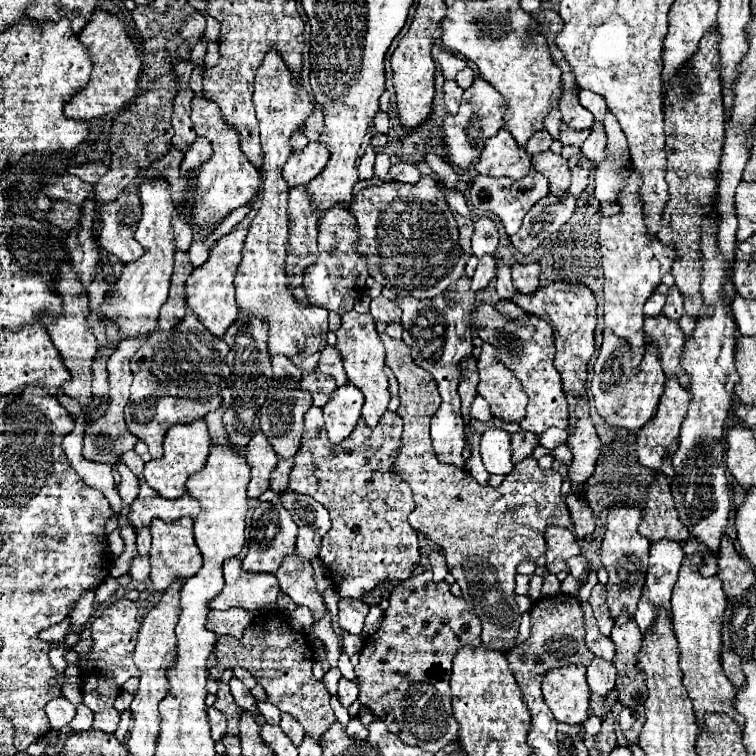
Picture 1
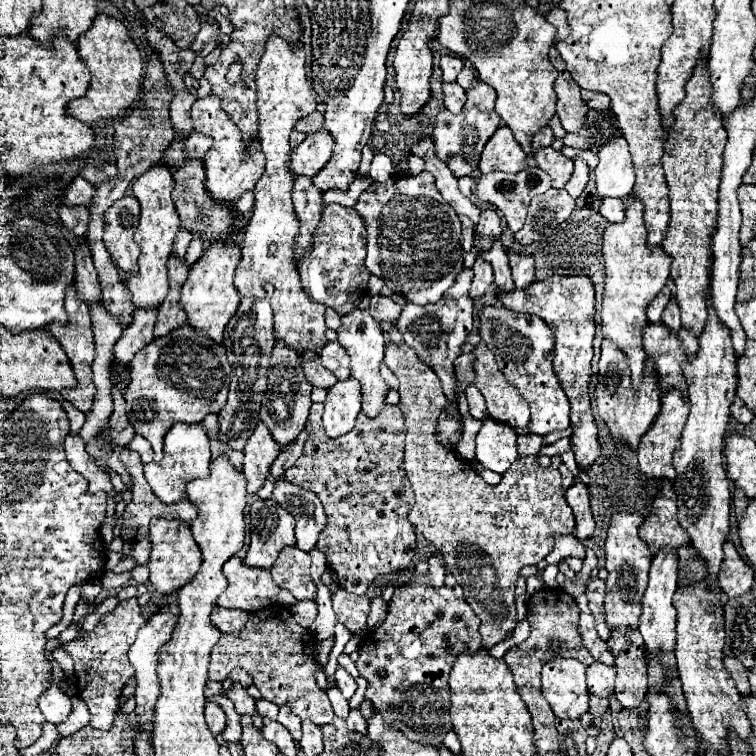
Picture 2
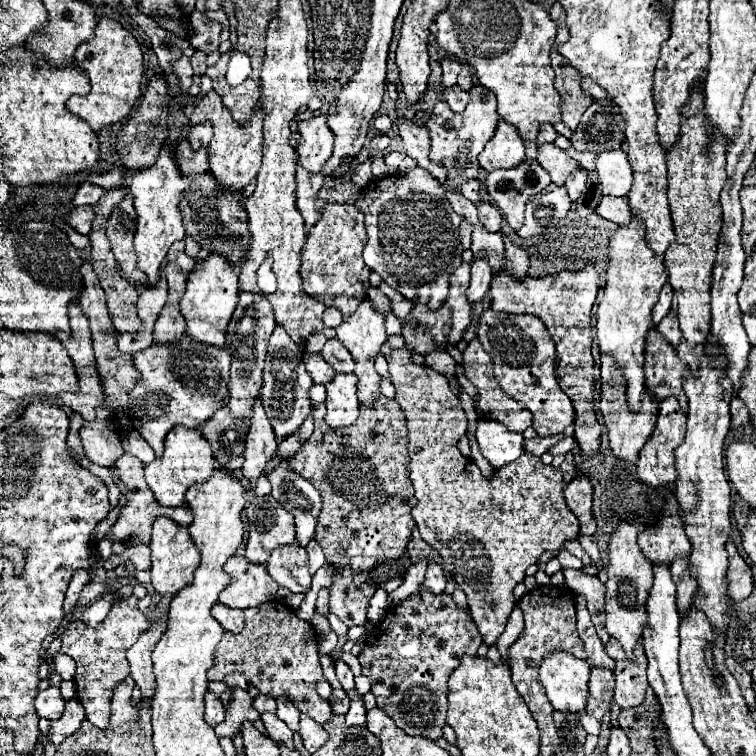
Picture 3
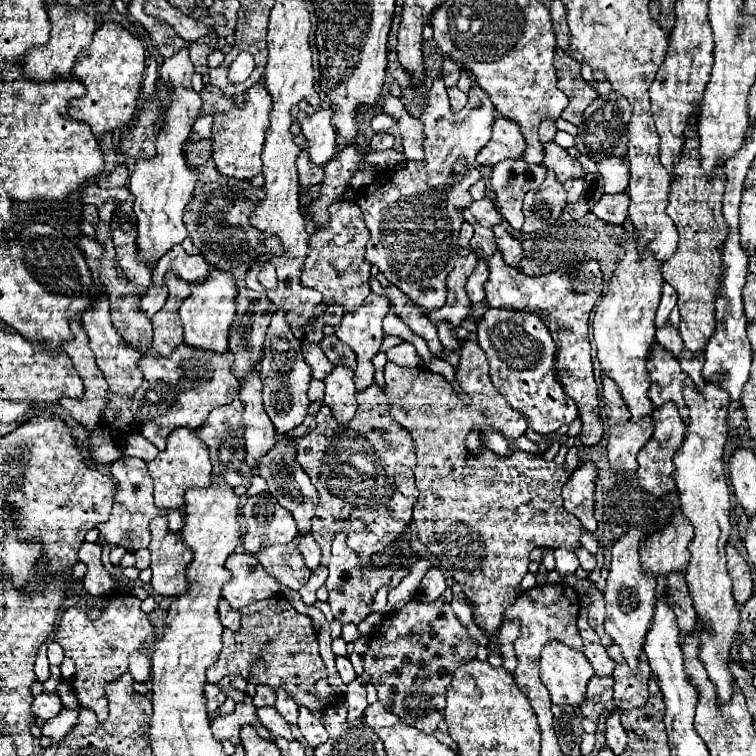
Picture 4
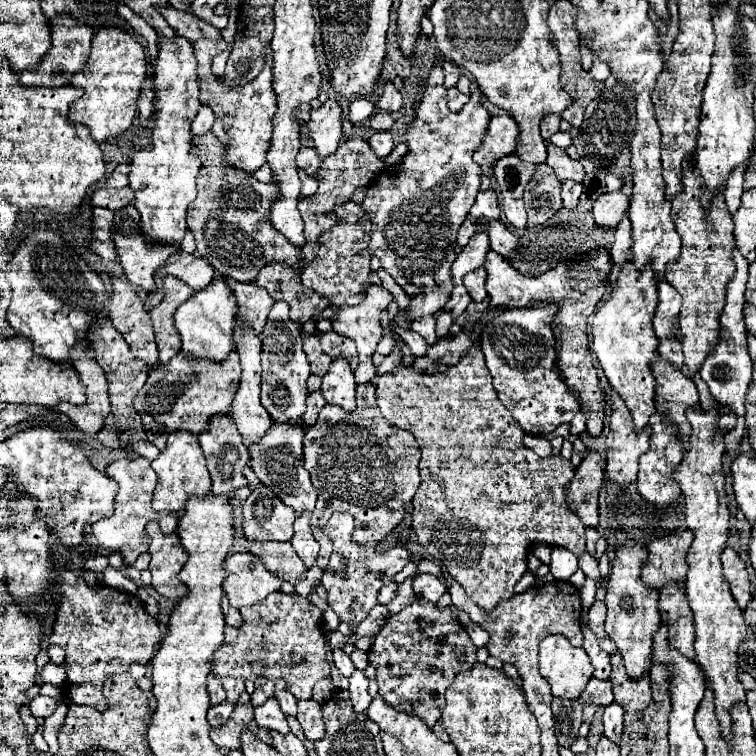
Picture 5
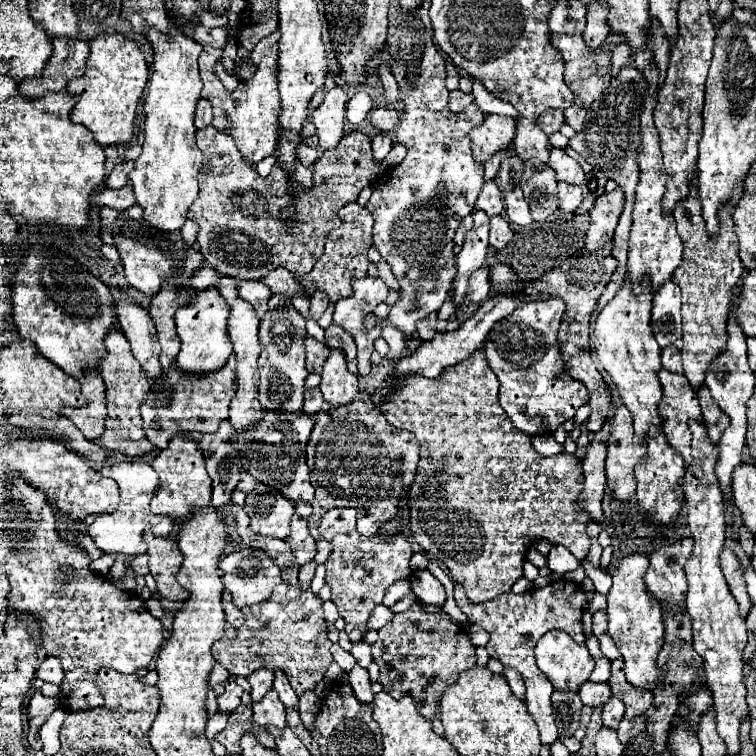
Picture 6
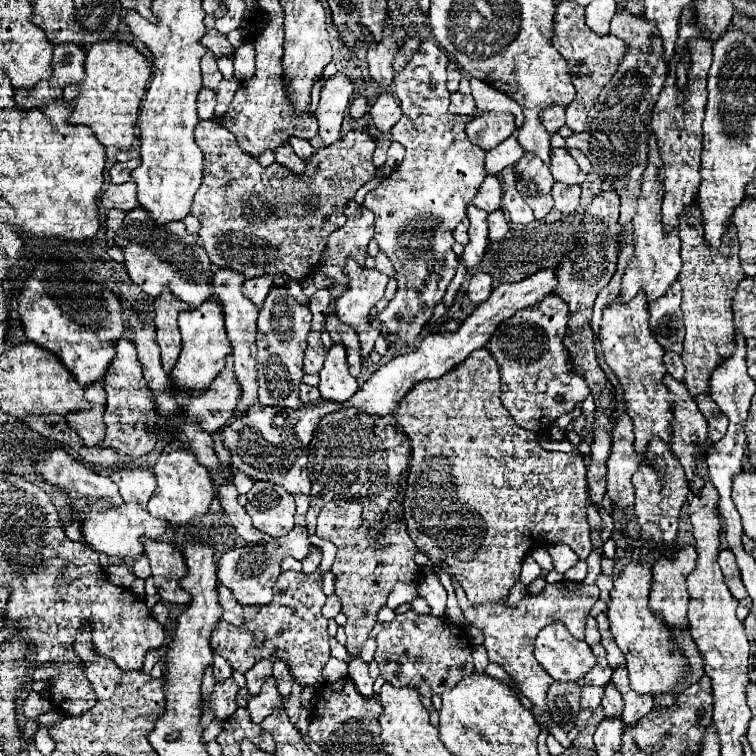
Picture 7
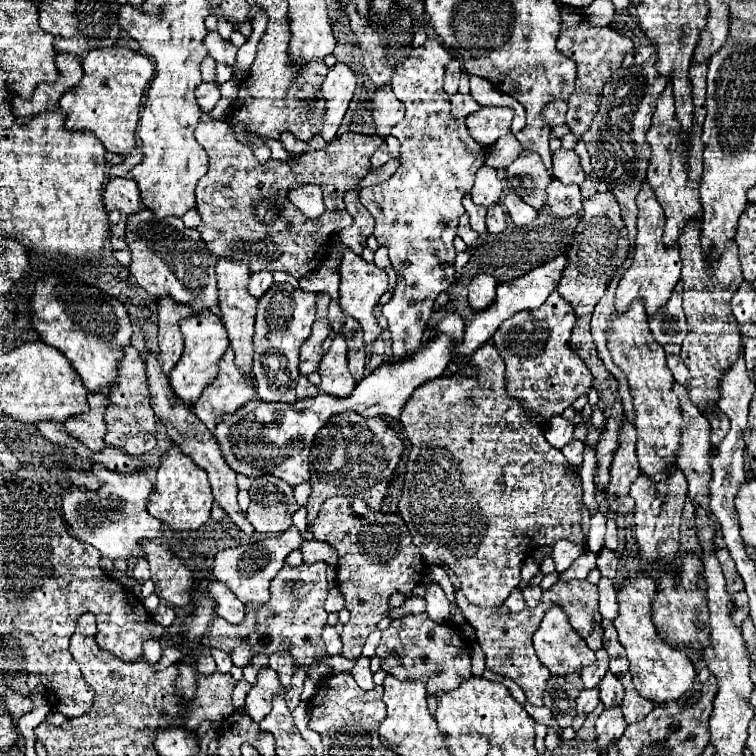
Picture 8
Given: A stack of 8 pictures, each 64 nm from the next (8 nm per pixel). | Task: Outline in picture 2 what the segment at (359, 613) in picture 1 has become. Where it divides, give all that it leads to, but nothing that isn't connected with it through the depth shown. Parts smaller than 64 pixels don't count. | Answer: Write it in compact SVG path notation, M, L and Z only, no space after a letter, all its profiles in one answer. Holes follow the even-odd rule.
M338 588L332 594L332 606L338 622L342 622L350 632L358 632L366 626L366 618L370 614L368 596L356 596L346 592L344 588Z

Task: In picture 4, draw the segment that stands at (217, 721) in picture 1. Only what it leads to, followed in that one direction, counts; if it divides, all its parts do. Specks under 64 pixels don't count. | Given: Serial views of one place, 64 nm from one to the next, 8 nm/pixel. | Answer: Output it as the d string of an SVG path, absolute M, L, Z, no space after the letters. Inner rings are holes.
M206 684L206 708L208 708L208 718L214 720L218 716L220 704L226 700L226 694L218 688L218 684Z

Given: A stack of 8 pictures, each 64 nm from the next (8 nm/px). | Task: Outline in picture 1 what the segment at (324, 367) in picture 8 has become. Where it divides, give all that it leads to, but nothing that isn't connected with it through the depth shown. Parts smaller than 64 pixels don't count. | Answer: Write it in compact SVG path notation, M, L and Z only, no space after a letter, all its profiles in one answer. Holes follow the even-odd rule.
M344 384L332 392L330 402L322 408L328 440L332 440L332 444L340 444L352 434L360 420L362 404L364 396L360 396L360 390L352 388L352 384Z

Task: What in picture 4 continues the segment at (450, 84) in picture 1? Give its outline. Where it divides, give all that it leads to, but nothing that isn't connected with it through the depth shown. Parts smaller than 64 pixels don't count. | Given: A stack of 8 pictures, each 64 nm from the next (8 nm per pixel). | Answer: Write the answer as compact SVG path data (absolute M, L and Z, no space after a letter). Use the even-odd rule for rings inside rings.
M456 86L448 88L448 96L450 96L450 106L452 106L454 112L460 112L466 106L466 102L468 102L468 94L458 90Z

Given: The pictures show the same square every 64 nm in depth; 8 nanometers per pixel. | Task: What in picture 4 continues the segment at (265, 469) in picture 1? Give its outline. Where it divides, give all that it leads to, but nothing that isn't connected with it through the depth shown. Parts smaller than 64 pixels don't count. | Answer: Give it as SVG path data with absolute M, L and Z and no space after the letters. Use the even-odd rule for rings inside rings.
M250 372L244 388L240 390L244 400L244 440L246 440L246 464L256 470L260 458L276 446L276 430L268 414L262 408L262 382L258 372Z

